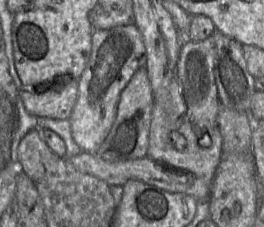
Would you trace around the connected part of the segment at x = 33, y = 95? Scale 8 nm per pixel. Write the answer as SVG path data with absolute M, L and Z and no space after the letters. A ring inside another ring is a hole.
M60 74L33 87L30 92L22 90L20 98L28 113L62 120L71 117L78 93L79 79L74 79L69 74Z

